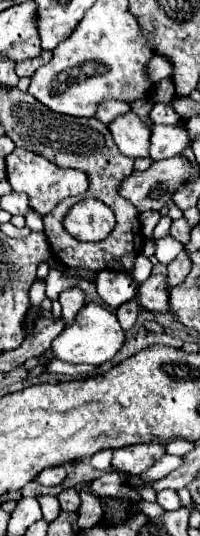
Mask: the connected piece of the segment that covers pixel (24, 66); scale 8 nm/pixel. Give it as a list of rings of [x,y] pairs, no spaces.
[[[42,51],[42,57],[28,59],[28,61],[20,61],[20,63],[16,65],[18,77],[32,77],[34,71],[36,71],[40,65],[44,65],[44,63],[50,61],[50,57],[52,57],[52,51]]]

